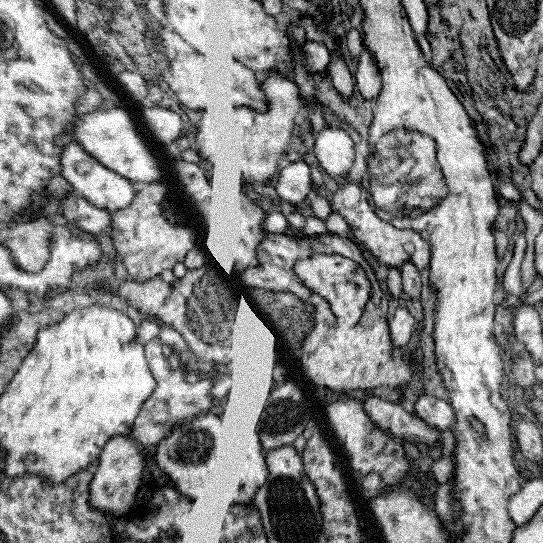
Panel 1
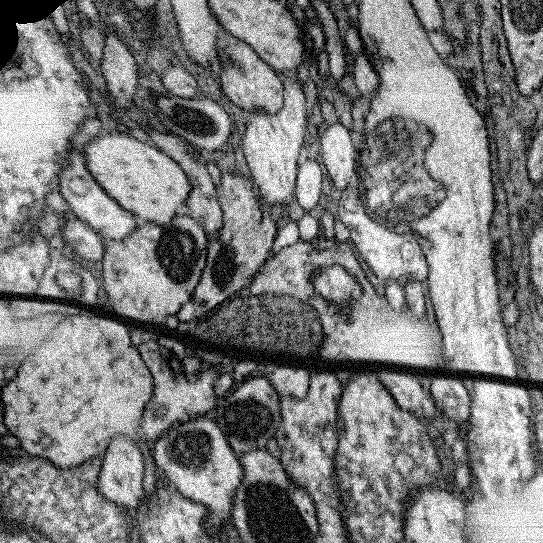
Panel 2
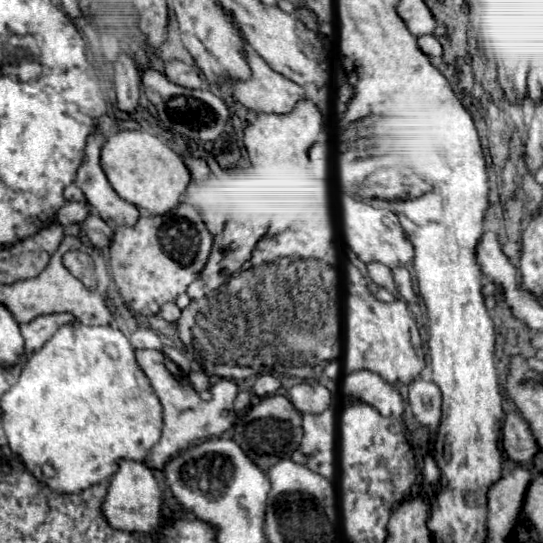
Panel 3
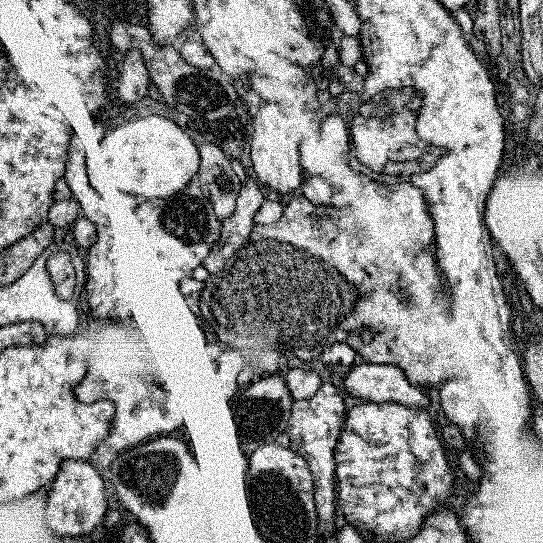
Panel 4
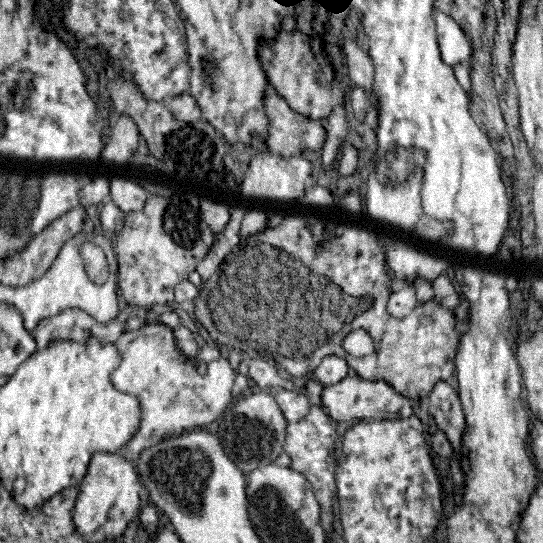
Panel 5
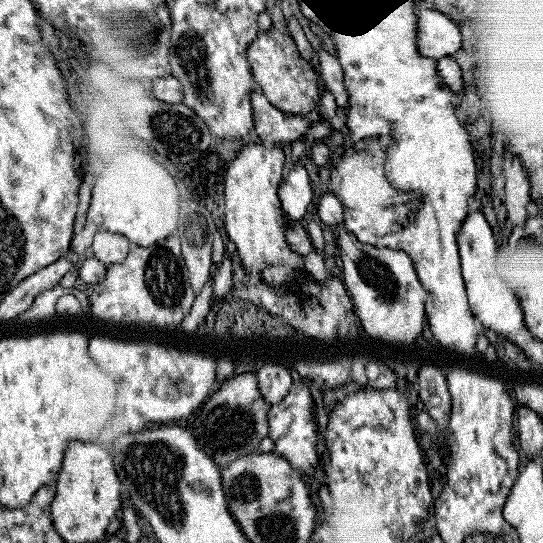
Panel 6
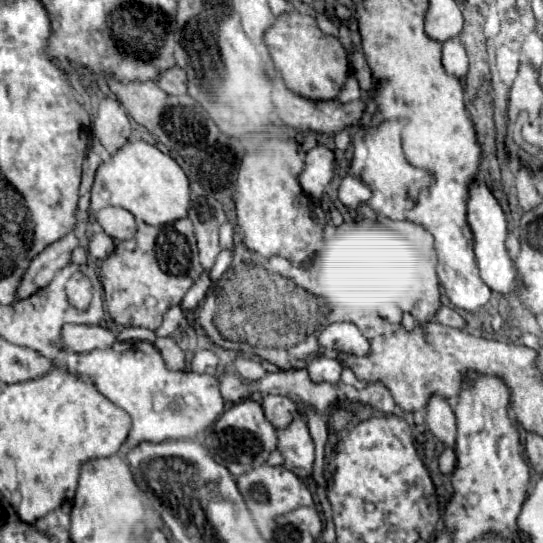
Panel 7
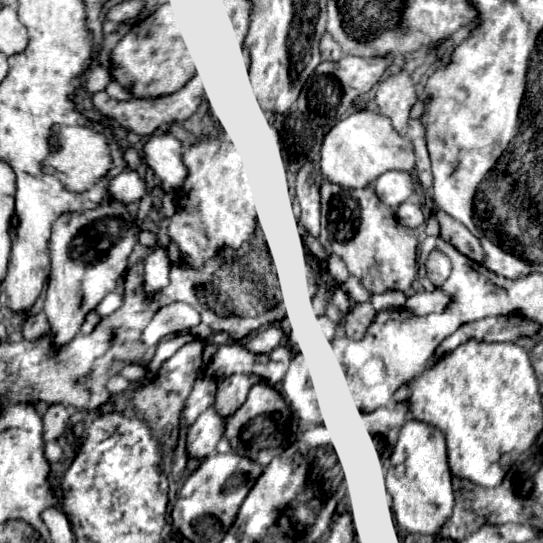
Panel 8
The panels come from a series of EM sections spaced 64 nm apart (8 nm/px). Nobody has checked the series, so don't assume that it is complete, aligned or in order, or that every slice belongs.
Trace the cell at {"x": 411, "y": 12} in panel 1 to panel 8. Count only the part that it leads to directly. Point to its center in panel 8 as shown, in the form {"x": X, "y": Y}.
{"x": 5, "y": 34}

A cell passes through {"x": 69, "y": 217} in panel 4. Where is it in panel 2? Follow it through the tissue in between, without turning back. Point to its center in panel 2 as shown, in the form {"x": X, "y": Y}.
{"x": 50, "y": 224}

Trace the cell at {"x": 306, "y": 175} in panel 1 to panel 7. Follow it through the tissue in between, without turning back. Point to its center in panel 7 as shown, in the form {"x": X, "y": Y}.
{"x": 319, "y": 166}

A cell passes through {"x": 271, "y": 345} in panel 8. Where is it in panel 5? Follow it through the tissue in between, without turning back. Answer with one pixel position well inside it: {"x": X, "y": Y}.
{"x": 264, "y": 374}

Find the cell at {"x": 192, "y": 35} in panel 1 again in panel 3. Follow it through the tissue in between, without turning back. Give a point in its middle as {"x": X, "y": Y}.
{"x": 296, "y": 54}

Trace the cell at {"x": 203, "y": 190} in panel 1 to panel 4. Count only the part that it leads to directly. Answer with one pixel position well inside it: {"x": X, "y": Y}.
{"x": 236, "y": 231}

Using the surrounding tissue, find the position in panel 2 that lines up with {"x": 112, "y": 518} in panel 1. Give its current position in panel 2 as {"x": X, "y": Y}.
{"x": 123, "y": 502}

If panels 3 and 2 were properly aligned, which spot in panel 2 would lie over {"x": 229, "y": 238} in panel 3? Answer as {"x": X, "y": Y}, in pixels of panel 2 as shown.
{"x": 225, "y": 261}

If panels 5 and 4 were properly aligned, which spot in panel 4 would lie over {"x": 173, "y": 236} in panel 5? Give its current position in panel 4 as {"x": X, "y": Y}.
{"x": 179, "y": 237}

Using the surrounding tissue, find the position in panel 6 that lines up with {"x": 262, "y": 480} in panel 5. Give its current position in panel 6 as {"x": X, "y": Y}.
{"x": 241, "y": 471}

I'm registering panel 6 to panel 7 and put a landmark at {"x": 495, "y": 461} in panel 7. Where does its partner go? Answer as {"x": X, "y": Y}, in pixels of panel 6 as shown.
{"x": 487, "y": 447}

